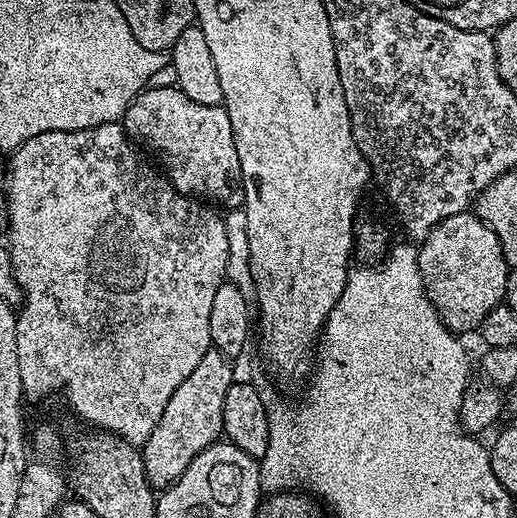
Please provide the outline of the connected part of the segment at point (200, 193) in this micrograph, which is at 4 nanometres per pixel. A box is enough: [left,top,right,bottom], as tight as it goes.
[124,86,245,209]

